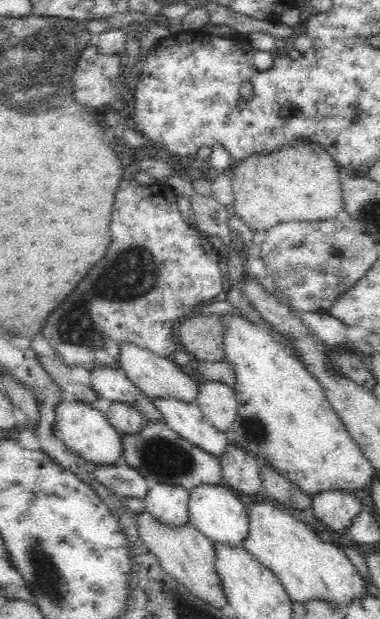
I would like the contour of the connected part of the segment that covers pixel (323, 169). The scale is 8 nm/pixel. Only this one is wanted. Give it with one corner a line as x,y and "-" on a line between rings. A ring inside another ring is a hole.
297,142
268,154
255,154
244,160
236,161
230,169
230,178
233,188
233,216
243,221
250,230
257,231
258,239
262,237
264,231
278,223
293,220
314,222
333,219
344,209
339,168
323,146
313,145
313,143

